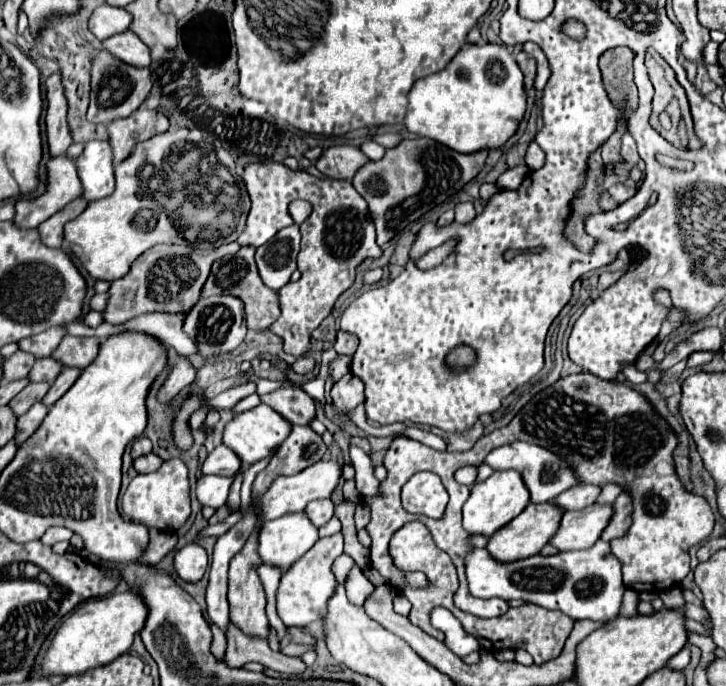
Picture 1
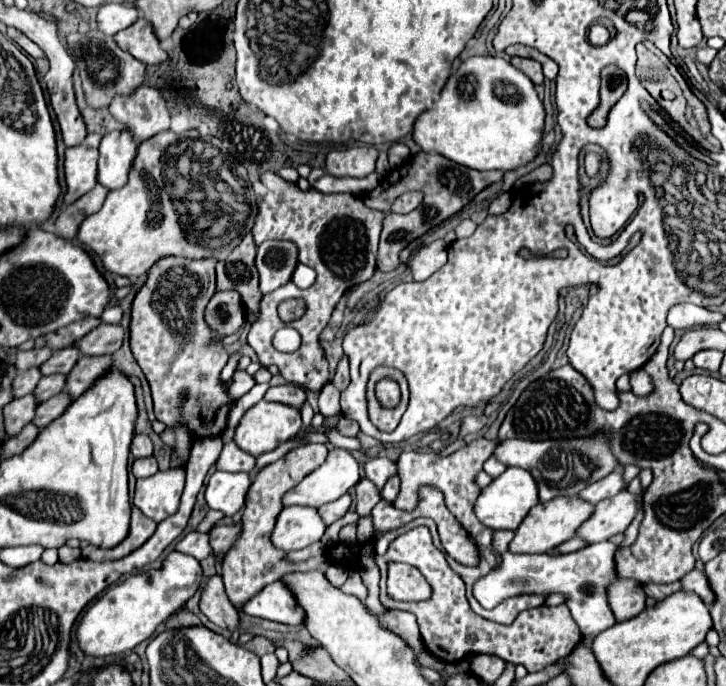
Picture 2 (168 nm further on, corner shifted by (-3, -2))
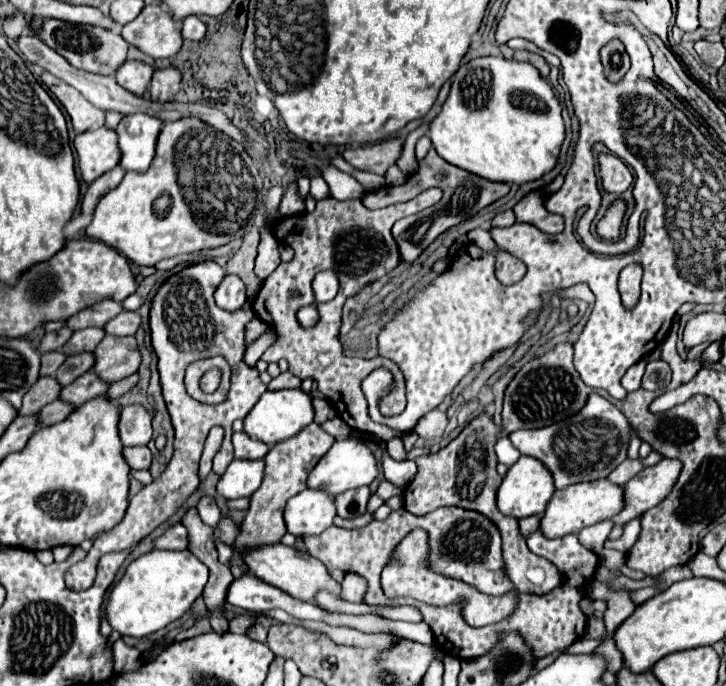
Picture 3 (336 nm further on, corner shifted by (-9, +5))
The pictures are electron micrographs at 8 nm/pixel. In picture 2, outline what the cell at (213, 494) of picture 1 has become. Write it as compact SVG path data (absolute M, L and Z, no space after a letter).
M216 470L206 486L206 502L210 508L220 510L224 516L234 516L242 506L250 488L250 476L246 472L220 472Z

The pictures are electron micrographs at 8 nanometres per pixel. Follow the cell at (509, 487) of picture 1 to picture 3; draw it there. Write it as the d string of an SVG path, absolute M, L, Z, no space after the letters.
M522 455L506 473L506 477L502 479L502 485L498 489L498 509L504 515L512 515L516 519L522 517L530 517L536 513L544 513L548 501L554 495L554 479L552 473L548 473L546 465L542 465L542 461Z

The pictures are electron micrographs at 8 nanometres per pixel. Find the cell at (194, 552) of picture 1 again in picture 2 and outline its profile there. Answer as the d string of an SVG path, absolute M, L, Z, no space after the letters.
M170 552L164 558L164 564L160 570L148 570L148 572L138 572L128 576L124 582L110 586L82 616L76 628L76 640L78 648L84 652L84 656L94 656L94 658L104 658L104 656L114 656L132 650L136 644L144 642L146 638L152 636L158 624L162 624L172 612L176 612L188 598L196 594L196 590L202 584L202 566L194 556L182 554L182 552Z

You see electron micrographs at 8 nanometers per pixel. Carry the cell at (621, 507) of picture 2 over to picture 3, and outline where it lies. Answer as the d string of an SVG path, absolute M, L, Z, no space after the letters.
M662 459L652 467L642 469L636 477L632 477L626 485L626 507L612 521L616 525L624 525L626 521L644 515L656 503L666 499L678 481L682 463L678 459Z

